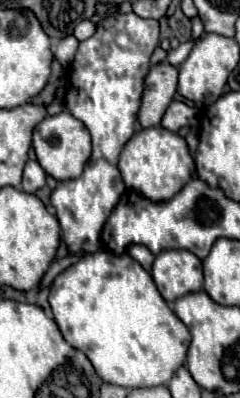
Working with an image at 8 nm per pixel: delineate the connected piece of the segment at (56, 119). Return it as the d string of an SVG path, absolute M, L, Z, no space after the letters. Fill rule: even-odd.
M61 111L57 115L45 117L37 125L37 129L33 133L33 147L35 147L35 153L37 153L39 165L45 169L47 175L55 177L57 181L79 177L83 173L83 167L85 167L87 159L91 157L91 137L89 137L89 131L69 111Z

